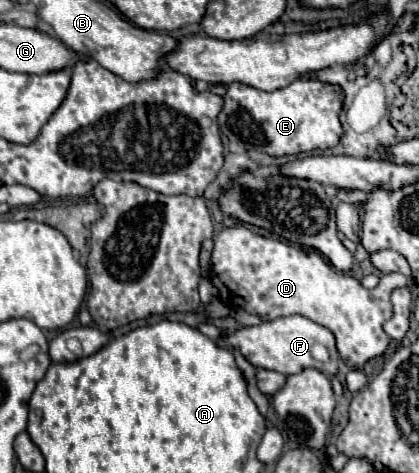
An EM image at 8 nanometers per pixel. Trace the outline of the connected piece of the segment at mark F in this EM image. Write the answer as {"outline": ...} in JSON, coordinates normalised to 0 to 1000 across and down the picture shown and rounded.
{"outline":[[[683,668],[683,672],[663,672],[663,677],[625,681],[616,689],[549,702],[525,723],[525,732],[558,732],[611,778],[659,782],[683,795],[711,791],[730,778],[754,778],[754,782],[773,786],[778,795],[807,791],[807,740],[802,740],[797,706],[764,685],[730,677],[726,668]]]}

